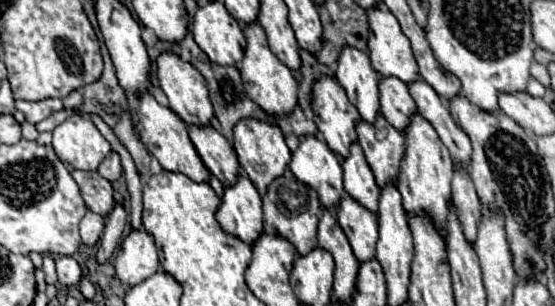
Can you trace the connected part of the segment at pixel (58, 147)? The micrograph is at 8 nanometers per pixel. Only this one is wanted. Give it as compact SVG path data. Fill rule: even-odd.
M76 112L54 128L52 144L58 158L76 170L96 170L110 154L110 142L98 132L94 122Z

